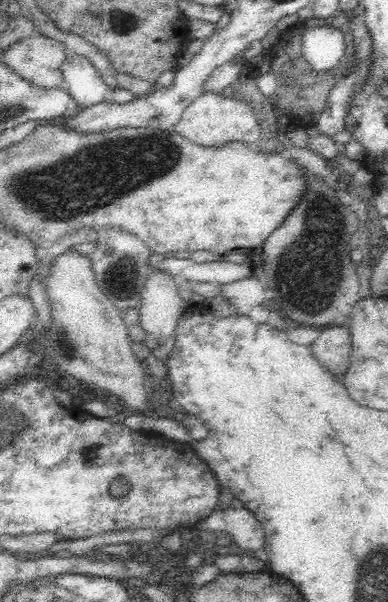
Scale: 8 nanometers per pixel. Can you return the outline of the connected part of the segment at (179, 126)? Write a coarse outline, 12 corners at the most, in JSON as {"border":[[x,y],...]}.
{"border":[[203,93],[171,130],[191,143],[254,146],[251,104]]}

